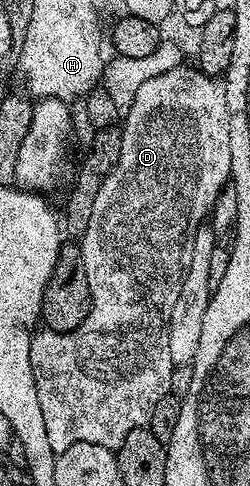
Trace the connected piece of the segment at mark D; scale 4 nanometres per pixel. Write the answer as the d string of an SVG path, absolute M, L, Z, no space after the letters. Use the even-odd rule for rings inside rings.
M184 68L164 70L155 78L142 83L135 93L135 98L132 99L130 108L125 110L126 122L120 125L118 161L107 174L100 191L96 191L96 203L92 203L92 219L88 219L89 232L85 234L81 242L83 254L94 253L95 259L102 261L103 267L106 268L103 273L93 274L90 313L84 319L84 323L80 323L80 327L72 331L58 333L55 329L42 327L30 338L30 362L34 372L36 395L40 403L40 415L44 415L44 431L48 435L50 450L56 455L68 451L68 447L76 443L96 443L100 447L117 451L124 443L124 439L128 439L128 431L149 426L152 419L152 407L156 407L156 403L160 403L162 396L170 392L170 376L175 363L172 355L168 355L166 327L170 323L172 303L176 303L176 295L182 286L190 250L194 243L194 234L213 213L216 199L221 195L222 190L227 188L230 181L230 168L232 167L232 151L228 139L230 112L226 102L225 84L217 76L202 72L201 68Z

